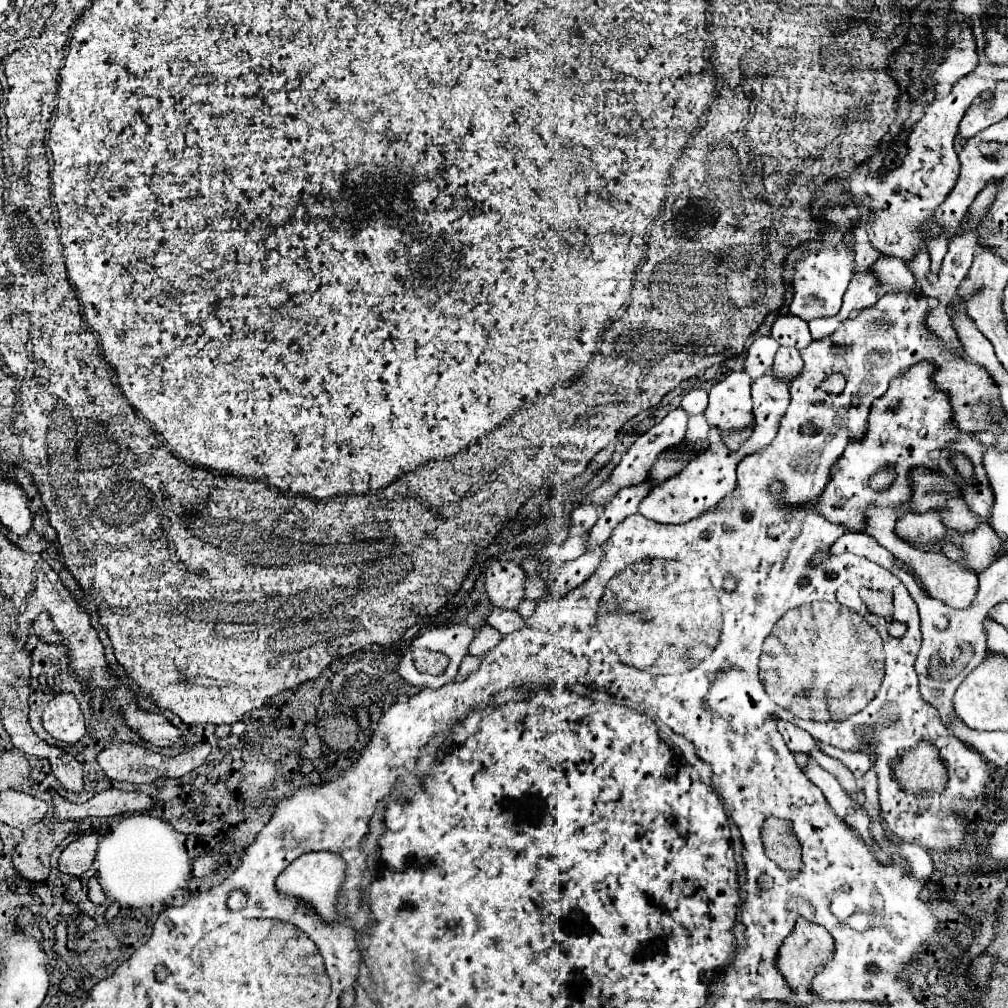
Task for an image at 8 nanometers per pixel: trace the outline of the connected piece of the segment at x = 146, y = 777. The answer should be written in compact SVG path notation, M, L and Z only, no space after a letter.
M123 742L123 744L109 744L103 752L99 753L98 763L101 770L111 780L125 780L125 782L133 782L133 784L143 784L143 782L153 782L157 778L181 778L187 772L191 772L193 768L197 768L199 764L203 764L203 760L209 756L209 752L211 752L211 746L207 742L199 742L193 746L193 750L185 750L183 754L169 758L169 756L157 754L157 752L151 752L147 748Z

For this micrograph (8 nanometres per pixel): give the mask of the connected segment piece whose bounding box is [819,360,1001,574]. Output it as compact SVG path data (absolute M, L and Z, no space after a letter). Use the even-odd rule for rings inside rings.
M927 360L919 362L919 364L915 364L915 368L911 368L911 372L905 372L903 376L895 378L891 382L891 388L887 390L887 394L881 396L879 400L875 400L875 404L871 408L871 416L869 416L867 436L859 444L847 446L845 454L839 458L839 462L835 466L833 482L825 488L819 506L821 506L821 514L827 520L847 526L849 532L861 532L863 510L867 506L873 504L873 506L883 506L883 508L897 508L905 500L911 498L911 480L909 480L911 468L915 468L919 464L923 464L927 468L939 468L941 472L953 474L957 486L963 488L963 492L965 492L965 500L967 500L969 508L979 516L981 526L973 532L959 534L959 532L947 530L943 524L939 524L939 520L935 520L935 514L929 512L923 516L905 514L897 522L895 532L899 538L917 540L917 542L941 540L943 536L949 536L949 540L963 544L963 552L965 552L963 564L969 568L975 568L975 572L979 574L979 572L983 572L983 568L989 568L989 564L995 562L995 552L999 550L999 544L1001 544L1001 538L997 536L997 532L987 524L993 494L989 490L987 474L983 468L983 448L979 442L975 442L973 436L965 436L965 434L957 432L957 428L951 420L949 398L943 392L933 388L933 380L931 380L933 374L935 374L935 366L931 362L927 362ZM955 454L963 454L971 460L973 478L975 478L973 486L967 484L957 474L957 468L953 466ZM889 466L895 468L895 472L897 472L897 478L893 480L891 488L887 488L885 492L871 490L867 486L871 476L875 476L879 470L889 468Z

